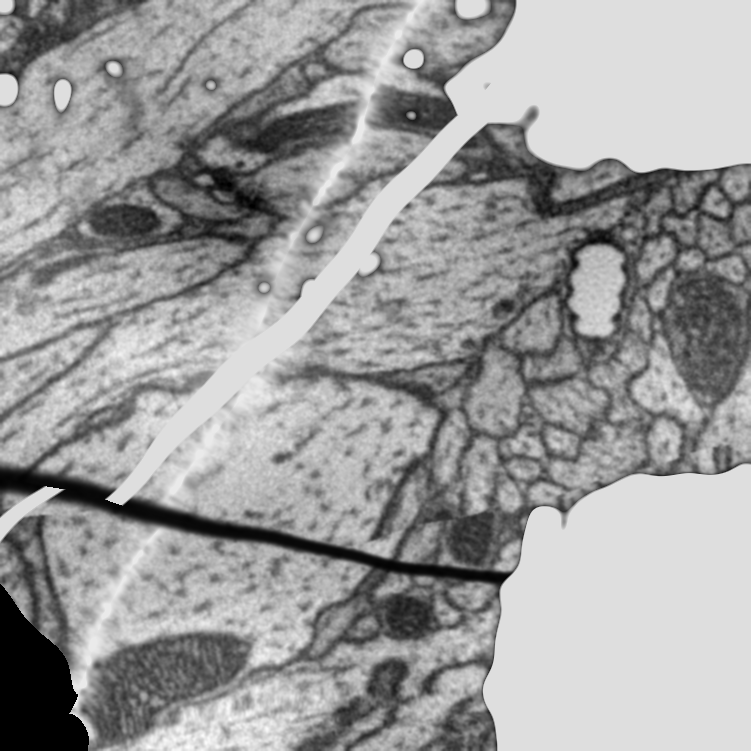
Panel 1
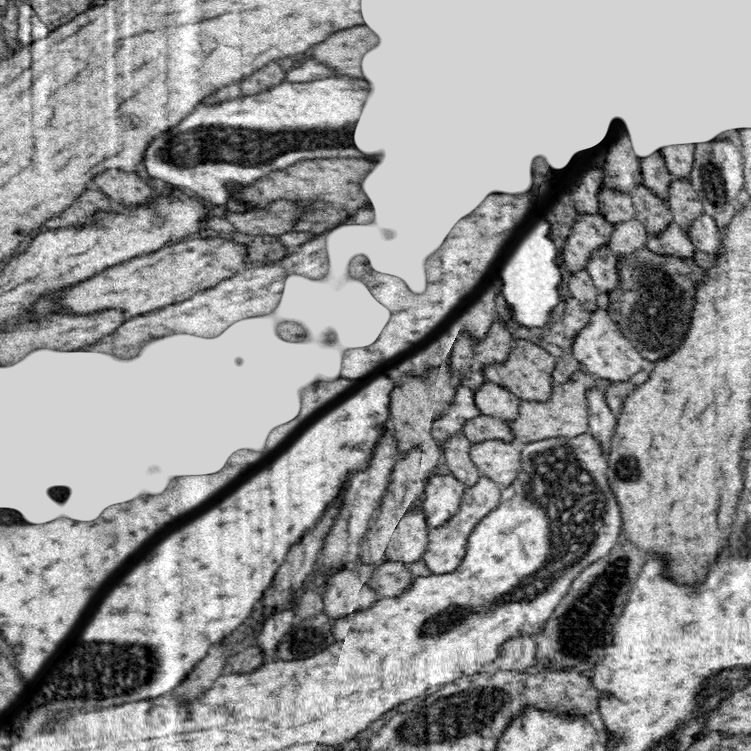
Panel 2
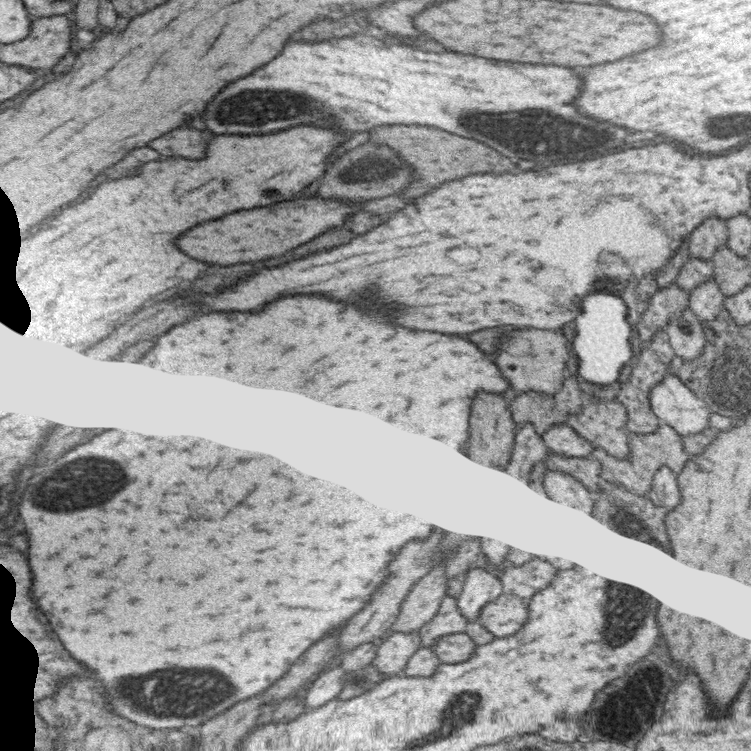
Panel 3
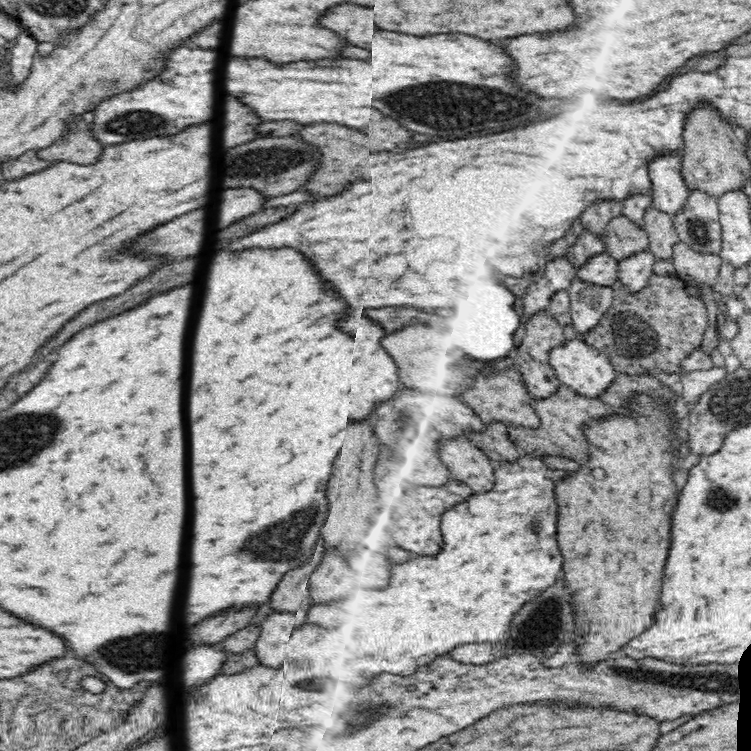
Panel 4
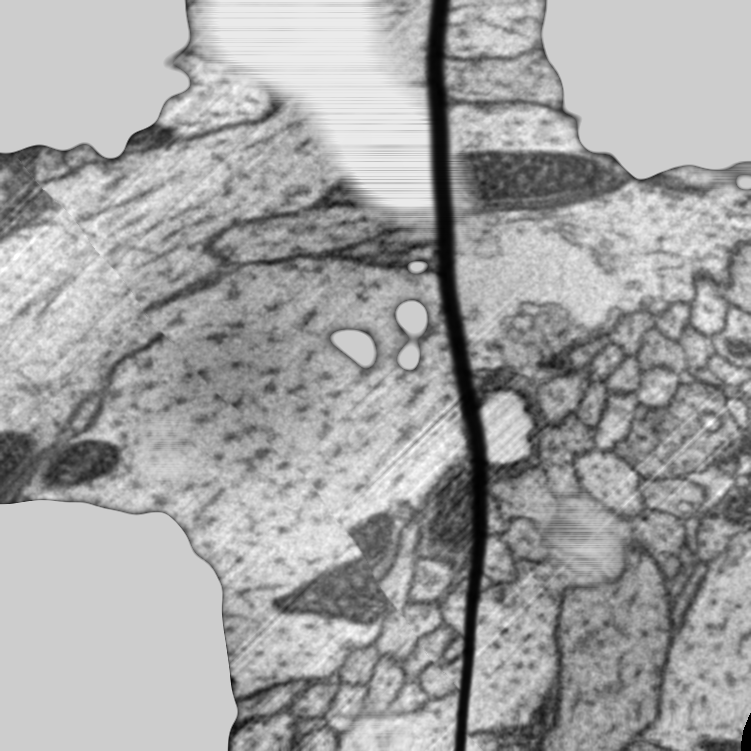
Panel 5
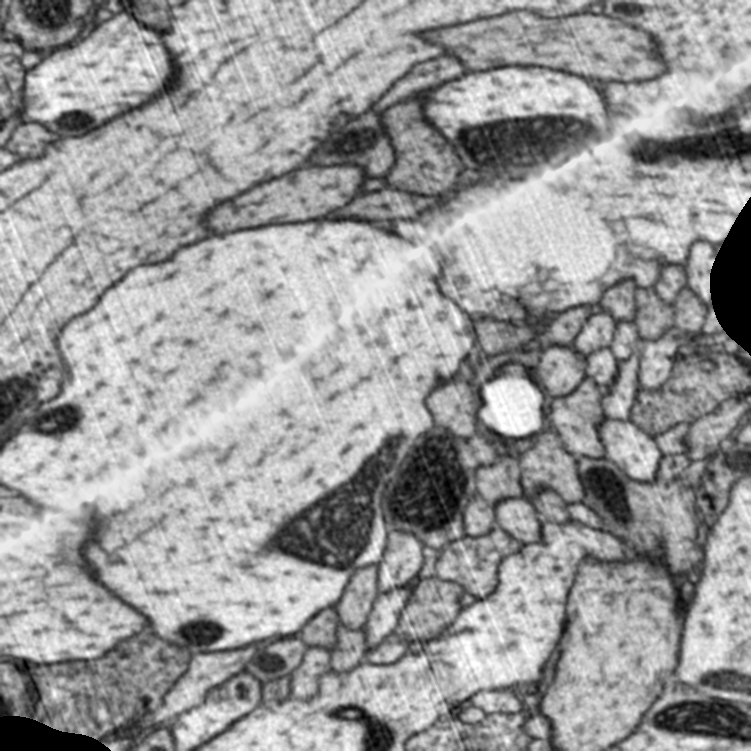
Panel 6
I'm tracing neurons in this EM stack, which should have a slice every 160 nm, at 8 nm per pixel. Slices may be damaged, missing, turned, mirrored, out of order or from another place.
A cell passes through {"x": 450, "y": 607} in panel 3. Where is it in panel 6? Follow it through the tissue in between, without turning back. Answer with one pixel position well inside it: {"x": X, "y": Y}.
{"x": 351, "y": 646}

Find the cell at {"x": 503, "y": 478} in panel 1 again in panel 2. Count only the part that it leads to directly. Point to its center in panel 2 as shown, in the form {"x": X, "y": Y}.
{"x": 457, "y": 460}

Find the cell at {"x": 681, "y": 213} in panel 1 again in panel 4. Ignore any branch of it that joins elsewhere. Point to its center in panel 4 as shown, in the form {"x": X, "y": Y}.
{"x": 596, "y": 219}

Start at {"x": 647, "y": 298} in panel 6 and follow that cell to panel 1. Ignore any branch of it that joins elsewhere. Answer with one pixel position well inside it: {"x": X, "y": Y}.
{"x": 715, "y": 237}

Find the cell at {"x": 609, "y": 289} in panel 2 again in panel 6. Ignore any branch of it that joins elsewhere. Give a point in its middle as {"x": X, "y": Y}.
{"x": 623, "y": 393}

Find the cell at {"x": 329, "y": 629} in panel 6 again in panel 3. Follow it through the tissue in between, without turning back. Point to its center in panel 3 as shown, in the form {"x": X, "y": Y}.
{"x": 421, "y": 605}

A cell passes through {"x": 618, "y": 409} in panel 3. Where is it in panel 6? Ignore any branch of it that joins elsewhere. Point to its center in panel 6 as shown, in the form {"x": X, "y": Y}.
{"x": 545, "y": 467}

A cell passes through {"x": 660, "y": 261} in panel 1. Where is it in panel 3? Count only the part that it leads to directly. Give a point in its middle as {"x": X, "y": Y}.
{"x": 666, "y": 306}

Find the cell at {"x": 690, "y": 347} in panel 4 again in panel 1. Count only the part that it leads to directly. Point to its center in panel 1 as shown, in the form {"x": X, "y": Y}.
{"x": 709, "y": 327}

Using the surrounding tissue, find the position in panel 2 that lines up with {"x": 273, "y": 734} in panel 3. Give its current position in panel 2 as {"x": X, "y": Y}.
{"x": 226, "y": 704}

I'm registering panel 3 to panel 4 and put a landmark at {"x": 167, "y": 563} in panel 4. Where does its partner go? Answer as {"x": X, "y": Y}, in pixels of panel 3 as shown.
{"x": 236, "y": 603}

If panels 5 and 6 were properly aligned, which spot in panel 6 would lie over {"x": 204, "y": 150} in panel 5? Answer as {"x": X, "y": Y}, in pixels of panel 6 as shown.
{"x": 156, "y": 130}

